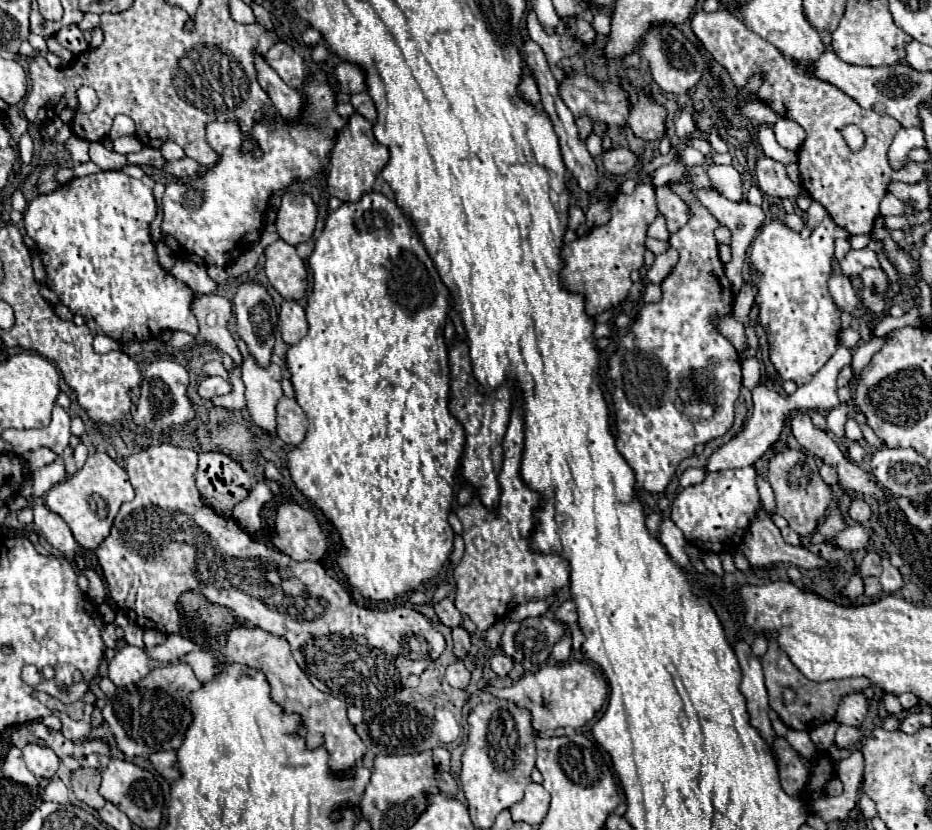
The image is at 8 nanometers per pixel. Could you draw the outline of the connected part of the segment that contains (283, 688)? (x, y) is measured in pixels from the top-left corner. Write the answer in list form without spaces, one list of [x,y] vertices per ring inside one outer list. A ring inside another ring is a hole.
[[[237,627],[229,633],[225,647],[219,649],[221,659],[227,663],[243,663],[249,667],[255,667],[263,671],[271,683],[271,695],[273,699],[285,709],[293,713],[301,713],[303,717],[303,737],[311,749],[315,747],[325,747],[329,751],[329,767],[333,771],[347,771],[351,769],[363,755],[365,755],[365,745],[355,733],[353,725],[347,719],[347,705],[339,701],[337,697],[331,697],[329,693],[321,693],[311,685],[307,675],[299,669],[295,663],[289,643],[283,637],[271,635],[259,627],[247,629],[247,627]]]

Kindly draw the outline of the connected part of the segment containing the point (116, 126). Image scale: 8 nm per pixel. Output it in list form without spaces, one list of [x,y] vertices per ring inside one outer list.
[[[117,115],[115,121],[113,121],[113,127],[111,127],[109,137],[111,137],[111,139],[117,139],[117,137],[123,137],[123,135],[133,135],[133,133],[135,133],[135,127],[133,127],[131,117],[127,117],[127,115]]]

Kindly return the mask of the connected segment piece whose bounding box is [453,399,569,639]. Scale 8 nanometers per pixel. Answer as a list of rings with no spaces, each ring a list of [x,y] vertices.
[[[515,399],[509,429],[503,439],[503,467],[497,477],[501,489],[499,511],[493,513],[485,509],[477,497],[473,497],[469,505],[457,509],[457,517],[463,523],[465,555],[453,571],[455,607],[475,621],[475,635],[479,639],[517,605],[533,599],[547,599],[569,583],[567,561],[559,555],[537,555],[529,551],[529,537],[535,527],[533,509],[539,507],[541,497],[533,493],[519,475],[523,453],[523,417],[519,409],[521,403]]]

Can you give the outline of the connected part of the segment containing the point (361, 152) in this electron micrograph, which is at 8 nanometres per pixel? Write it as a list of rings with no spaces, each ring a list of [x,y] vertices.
[[[353,113],[347,119],[345,129],[339,131],[335,145],[329,153],[329,175],[327,175],[329,193],[341,201],[359,201],[363,193],[371,191],[377,175],[388,163],[389,157],[388,148],[375,141],[373,125],[359,113]]]

